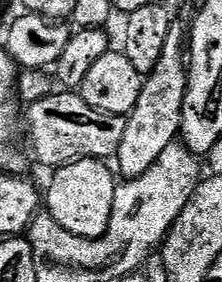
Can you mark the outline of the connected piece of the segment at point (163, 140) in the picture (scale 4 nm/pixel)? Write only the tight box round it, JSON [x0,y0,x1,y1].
[116,31,188,179]

